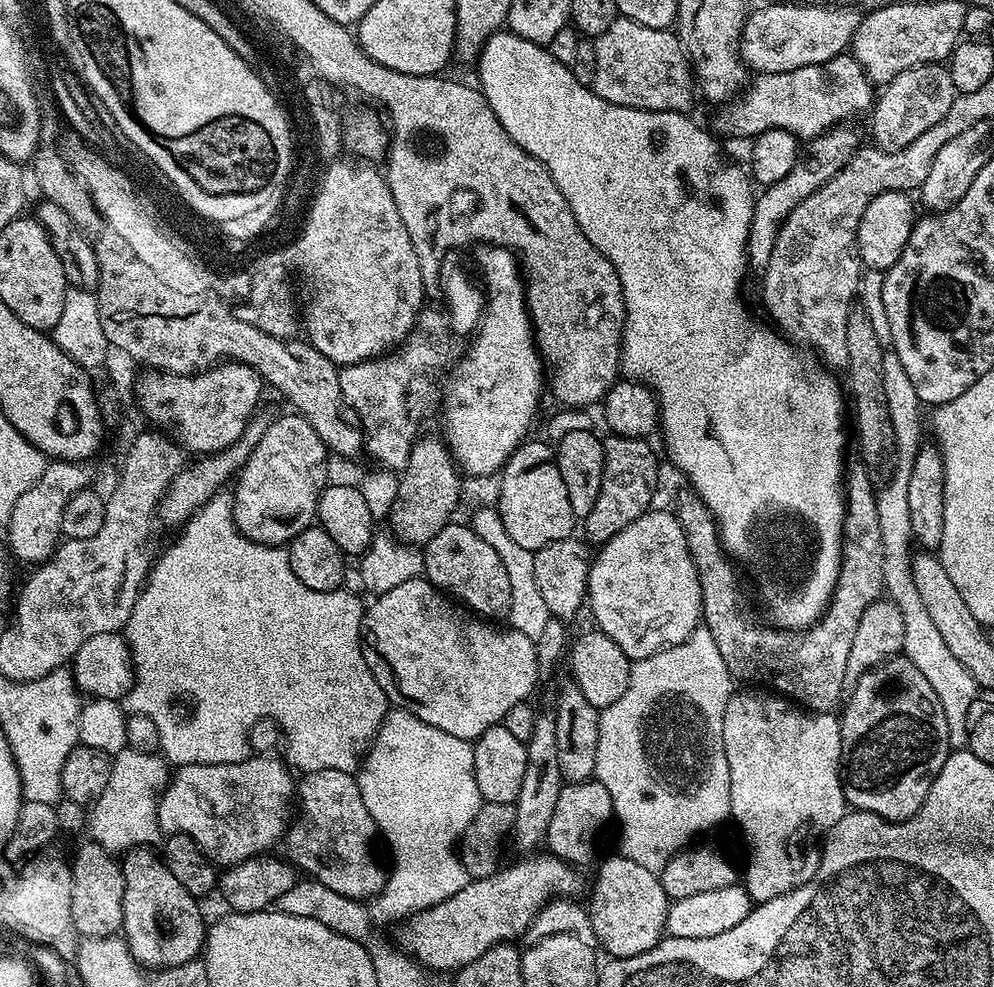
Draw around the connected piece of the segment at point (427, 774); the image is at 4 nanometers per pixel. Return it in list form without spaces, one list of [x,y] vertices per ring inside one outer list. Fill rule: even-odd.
[[[389,711],[355,773],[362,802],[366,802],[366,810],[370,810],[370,818],[374,818],[377,833],[392,851],[392,872],[390,868],[384,889],[371,902],[365,902],[334,894],[334,890],[322,886],[315,878],[300,878],[294,886],[290,886],[290,890],[286,890],[286,894],[277,898],[275,911],[294,914],[294,918],[314,918],[338,934],[363,941],[364,936],[371,934],[372,923],[407,921],[419,912],[425,912],[428,908],[438,906],[438,902],[446,902],[446,898],[458,894],[458,890],[462,890],[462,886],[466,886],[470,879],[458,855],[458,841],[470,822],[474,822],[474,814],[478,814],[482,803],[478,782],[474,782],[472,745],[473,741],[454,738],[454,734],[446,734],[446,730],[438,730],[436,726],[422,722],[422,718],[413,712]]]

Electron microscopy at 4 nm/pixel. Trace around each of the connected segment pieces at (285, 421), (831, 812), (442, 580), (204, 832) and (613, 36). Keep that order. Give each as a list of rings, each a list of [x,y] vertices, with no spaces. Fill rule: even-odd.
[[[298,414],[291,415],[280,417],[277,415],[273,419],[270,430],[266,430],[263,439],[259,440],[249,460],[241,466],[235,477],[236,488],[231,489],[232,517],[236,529],[246,538],[259,544],[284,546],[298,534],[302,534],[302,530],[313,527],[316,520],[316,507],[330,480],[327,464],[330,453],[322,438],[318,438],[318,430],[314,430],[314,426],[306,422],[306,418]]]
[[[740,690],[733,691],[732,696],[726,702],[726,714],[722,714],[722,746],[726,750],[726,766],[730,766],[730,806],[732,811],[730,813],[731,819],[736,819],[736,824],[740,827],[740,832],[744,835],[744,844],[748,847],[748,865],[742,868],[742,885],[752,902],[759,902],[761,900],[769,900],[770,898],[778,898],[782,894],[786,894],[790,890],[794,890],[798,886],[802,886],[805,882],[816,873],[820,865],[820,848],[818,845],[827,836],[828,831],[834,827],[836,823],[844,817],[846,805],[844,803],[844,791],[840,785],[840,722],[839,719],[832,712],[813,712],[805,710],[803,707],[797,706],[795,703],[789,702],[784,696],[779,694],[769,694],[764,690],[752,690],[756,692],[740,692]]]
[[[449,522],[446,526],[442,526],[442,530],[438,530],[438,534],[434,534],[434,538],[430,538],[430,542],[423,545],[423,575],[434,587],[447,594],[453,601],[459,602],[469,612],[492,622],[499,621],[499,616],[500,619],[507,617],[510,610],[512,601],[510,574],[506,574],[506,566],[502,566],[502,558],[498,558],[496,551],[483,538],[478,538],[478,534],[471,526],[467,523],[456,523]]]
[[[257,754],[251,756],[248,760],[243,760],[237,764],[185,764],[177,767],[171,773],[170,783],[163,789],[162,795],[157,802],[157,820],[160,823],[160,828],[164,834],[186,834],[190,838],[194,838],[194,842],[200,849],[203,850],[204,855],[208,857],[209,861],[216,866],[227,866],[230,864],[237,864],[243,860],[248,860],[252,856],[259,856],[267,853],[276,843],[285,839],[288,826],[290,823],[290,815],[288,811],[293,811],[294,808],[294,776],[283,759],[277,758],[272,754]]]
[[[618,18],[601,36],[595,37],[596,56],[591,57],[590,87],[606,102],[658,112],[689,111],[694,96],[694,73],[679,35],[666,28],[642,26]]]

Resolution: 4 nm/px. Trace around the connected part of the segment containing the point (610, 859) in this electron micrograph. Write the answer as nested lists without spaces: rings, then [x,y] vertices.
[[[613,854],[599,861],[596,885],[586,903],[588,920],[596,935],[597,945],[612,958],[637,956],[659,944],[665,935],[664,923],[668,913],[669,898],[662,890],[657,873],[638,866],[630,858]]]

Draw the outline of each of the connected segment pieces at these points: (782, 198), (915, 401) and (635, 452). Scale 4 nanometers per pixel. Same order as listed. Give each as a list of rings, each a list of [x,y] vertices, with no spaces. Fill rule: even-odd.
[[[848,122],[838,124],[823,132],[822,135],[807,141],[803,145],[800,155],[796,157],[794,170],[790,170],[790,174],[786,174],[786,178],[782,178],[782,182],[767,185],[761,191],[764,193],[761,196],[759,193],[755,197],[752,205],[750,234],[746,238],[747,271],[749,273],[763,273],[765,266],[770,262],[770,254],[774,254],[774,242],[778,238],[780,227],[784,225],[784,220],[794,210],[794,206],[806,202],[806,198],[810,198],[810,194],[814,194],[814,190],[818,190],[826,182],[830,182],[830,178],[834,178],[834,174],[838,174],[838,170],[842,170],[842,166],[856,153],[857,148],[861,147],[862,140],[860,140],[859,134],[851,128],[852,126]]]
[[[888,350],[883,358],[884,388],[887,391],[887,404],[890,406],[891,424],[896,438],[896,458],[898,468],[888,486],[877,493],[878,522],[882,529],[883,558],[882,576],[887,599],[892,600],[902,612],[903,655],[912,661],[926,677],[926,682],[934,689],[935,697],[945,715],[949,747],[953,751],[963,751],[968,745],[966,734],[966,715],[978,694],[978,687],[966,668],[952,656],[950,649],[927,613],[924,603],[916,589],[912,576],[912,557],[914,555],[913,527],[910,525],[910,510],[907,505],[907,485],[910,483],[910,470],[922,440],[922,405],[905,367],[899,362],[896,352]]]
[[[608,434],[603,437],[603,441],[604,465],[602,466],[602,486],[598,490],[598,502],[594,502],[590,514],[586,514],[582,518],[583,539],[592,546],[605,544],[610,538],[614,538],[614,534],[618,534],[623,528],[630,526],[630,522],[634,522],[634,518],[638,518],[653,507],[652,495],[656,492],[656,479],[660,476],[659,470],[656,469],[656,452],[648,445],[647,439]]]

